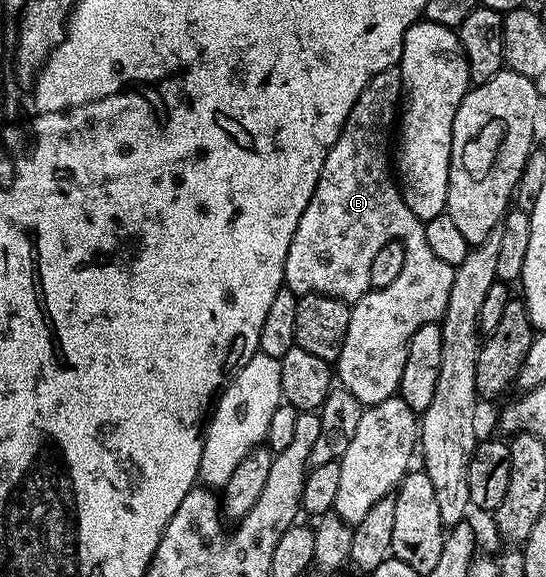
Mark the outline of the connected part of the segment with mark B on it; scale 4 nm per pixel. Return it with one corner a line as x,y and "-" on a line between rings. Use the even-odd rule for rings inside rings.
397,66
379,72
363,88
339,140
327,152
315,192
303,216
299,216
295,236
291,236
285,261
284,285
294,294
325,294
352,304
343,352
335,363
335,378
362,407
379,404
400,391
411,336
423,324
440,323
447,312
453,283
454,267
431,252
425,223
401,199
391,169
389,133
394,133
402,102
-
395,241
405,245
403,272
387,288
371,289
371,260
383,244

